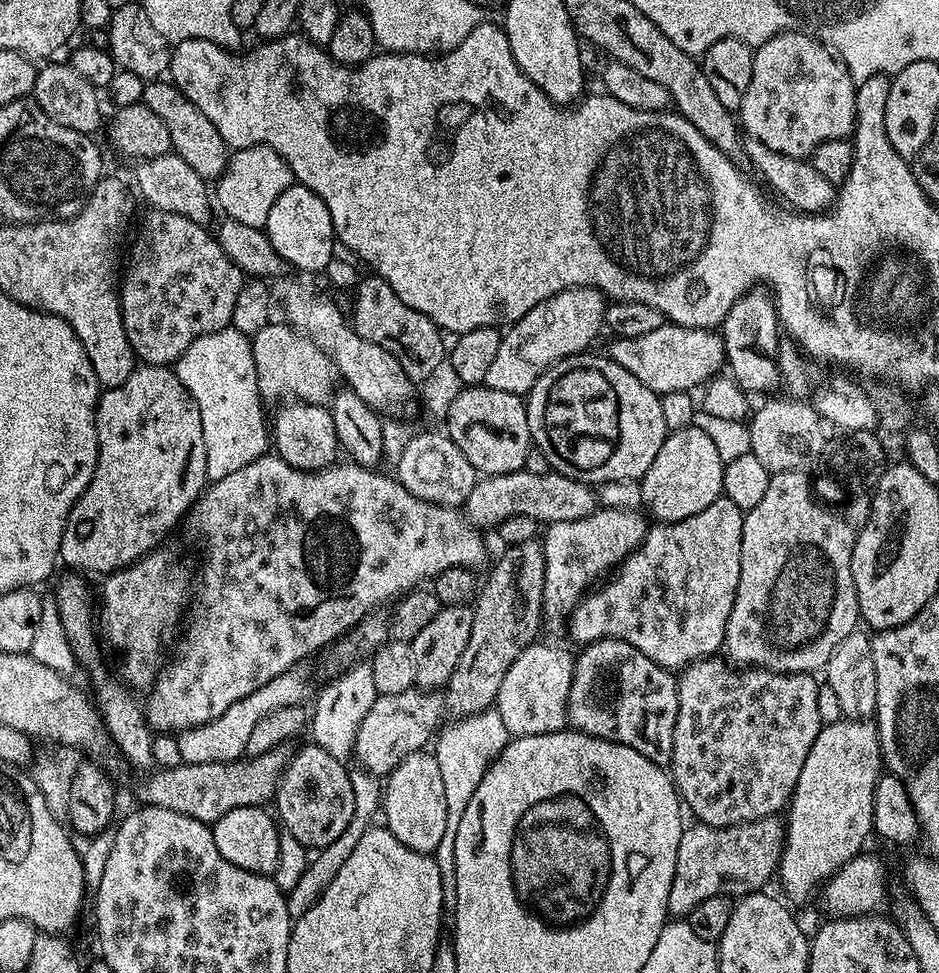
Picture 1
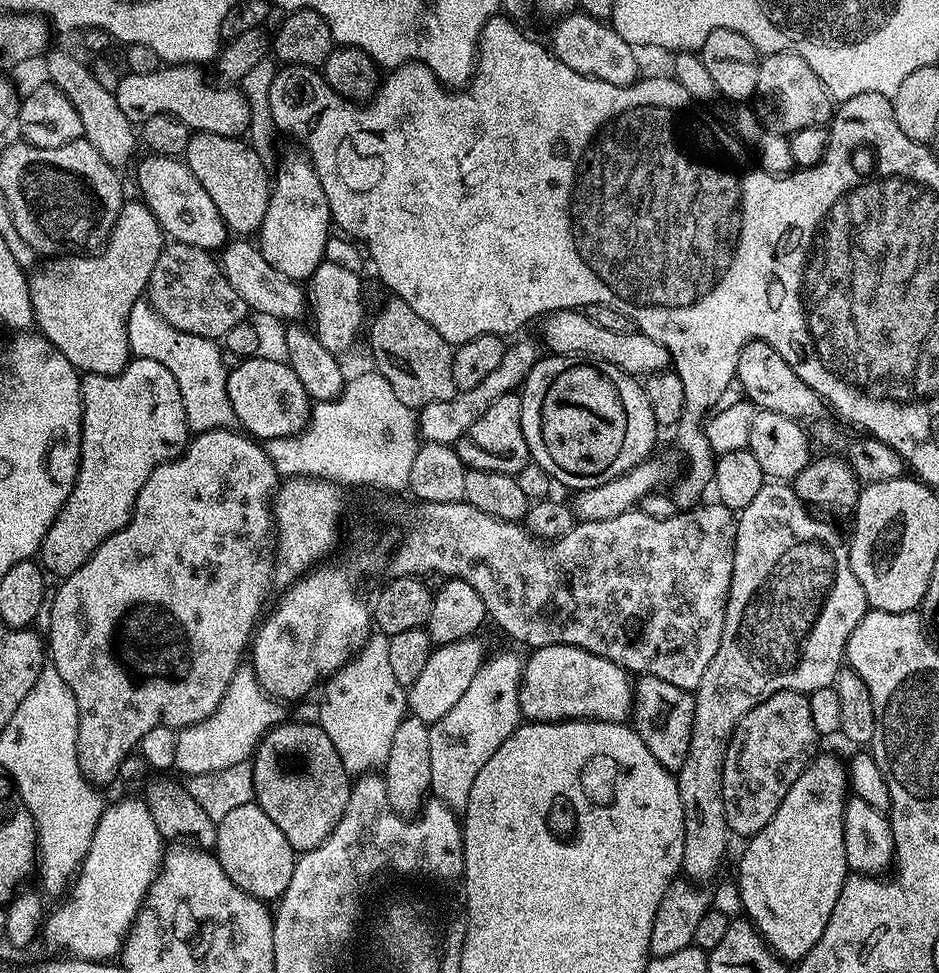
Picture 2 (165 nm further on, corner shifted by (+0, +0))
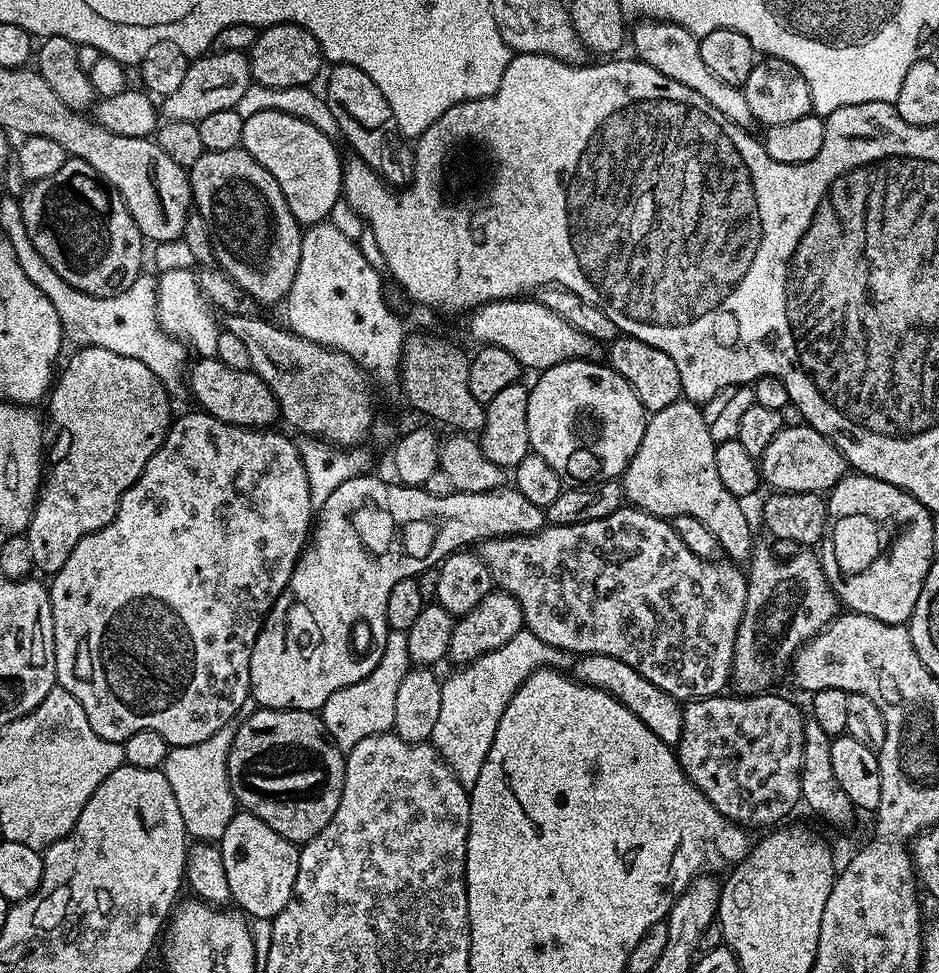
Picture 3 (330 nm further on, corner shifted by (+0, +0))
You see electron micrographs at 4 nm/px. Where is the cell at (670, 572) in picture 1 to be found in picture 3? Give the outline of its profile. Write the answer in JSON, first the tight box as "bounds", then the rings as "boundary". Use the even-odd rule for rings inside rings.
{"bounds":[478,506,748,702],"boundary":[[[625,506],[606,518],[598,518],[594,522],[582,522],[574,526],[545,526],[539,532],[528,536],[495,536],[489,540],[481,540],[478,554],[486,562],[492,575],[493,585],[499,591],[508,592],[522,606],[527,631],[538,634],[542,642],[550,642],[550,646],[558,646],[563,652],[573,654],[609,655],[618,662],[626,662],[626,666],[634,666],[642,678],[650,678],[654,686],[666,690],[675,700],[681,702],[694,701],[700,697],[714,696],[723,693],[729,687],[732,675],[732,659],[734,644],[738,638],[738,626],[742,622],[742,614],[746,606],[748,593],[748,577],[737,565],[731,562],[713,562],[698,558],[678,538],[671,523],[665,517],[643,512],[641,508]]]}

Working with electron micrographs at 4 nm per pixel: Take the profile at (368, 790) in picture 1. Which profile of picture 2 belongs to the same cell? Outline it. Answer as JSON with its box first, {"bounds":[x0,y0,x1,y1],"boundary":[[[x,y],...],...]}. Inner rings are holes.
{"bounds":[318,630,409,777],"boundary":[[[379,630],[373,631],[359,652],[328,677],[323,688],[324,693],[318,696],[320,729],[334,742],[334,750],[338,750],[349,777],[383,769],[390,754],[390,742],[394,742],[394,730],[398,730],[398,722],[409,711],[405,685],[394,678],[390,667],[388,637]]]}

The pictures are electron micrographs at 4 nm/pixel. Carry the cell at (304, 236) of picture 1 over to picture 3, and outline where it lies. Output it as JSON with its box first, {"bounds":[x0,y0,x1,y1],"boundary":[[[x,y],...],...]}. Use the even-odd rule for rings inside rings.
{"bounds":[238,108,344,226],"boundary":[[[267,108],[243,117],[238,144],[274,174],[274,182],[282,186],[290,214],[294,214],[302,226],[325,223],[334,206],[341,203],[344,166],[342,155],[336,149],[337,141],[322,134],[309,119],[295,116],[288,110]]]}

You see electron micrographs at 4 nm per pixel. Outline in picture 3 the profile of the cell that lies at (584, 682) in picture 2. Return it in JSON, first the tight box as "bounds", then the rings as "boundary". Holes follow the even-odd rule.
{"bounds":[572,655,683,746],"boundary":[[[583,655],[572,668],[575,679],[580,683],[588,684],[594,688],[600,688],[605,692],[611,693],[634,718],[646,722],[662,742],[676,746],[682,738],[683,732],[683,707],[681,701],[675,700],[666,690],[654,686],[650,678],[642,678],[634,666],[626,666],[626,662],[618,662],[616,658],[610,658],[609,655]]]}

